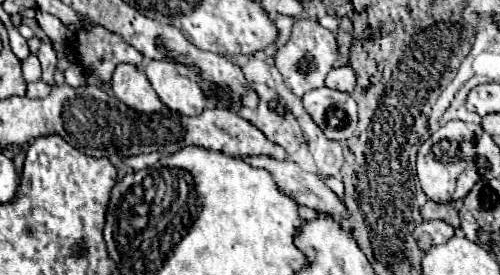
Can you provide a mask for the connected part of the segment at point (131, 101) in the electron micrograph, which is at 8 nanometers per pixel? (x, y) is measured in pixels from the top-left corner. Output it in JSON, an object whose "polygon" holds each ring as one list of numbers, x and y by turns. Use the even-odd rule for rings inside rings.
{"polygon":[[132,64,116,66,112,74,112,92,118,100,128,104,130,108,146,114,158,112,162,108,162,102,152,90,148,76]]}

